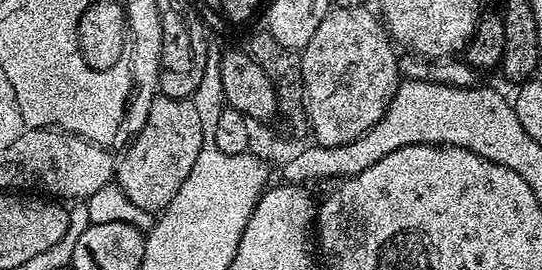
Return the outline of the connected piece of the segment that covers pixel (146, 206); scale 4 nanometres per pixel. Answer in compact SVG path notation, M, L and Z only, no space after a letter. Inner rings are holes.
M156 95L156 100L147 108L143 129L127 148L127 153L117 160L114 179L133 205L152 214L158 214L173 202L173 194L181 190L181 182L189 178L197 154L201 154L205 143L205 120L199 117L190 99L178 100Z

